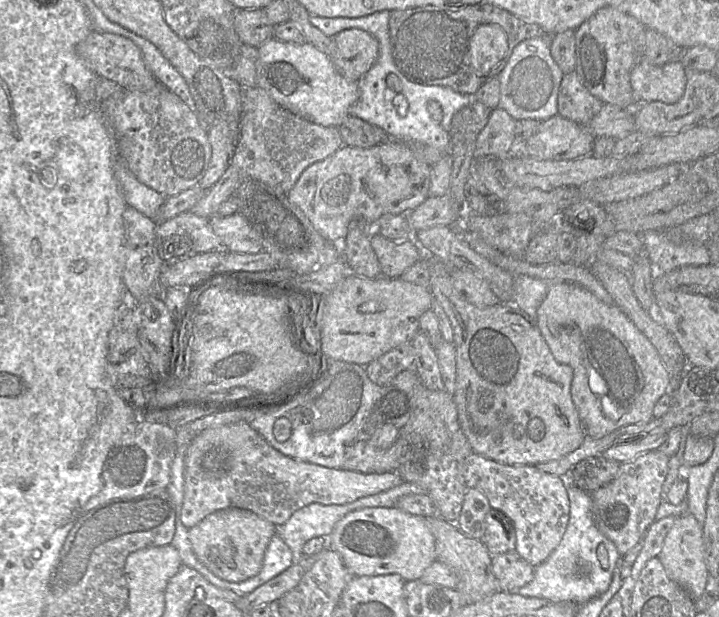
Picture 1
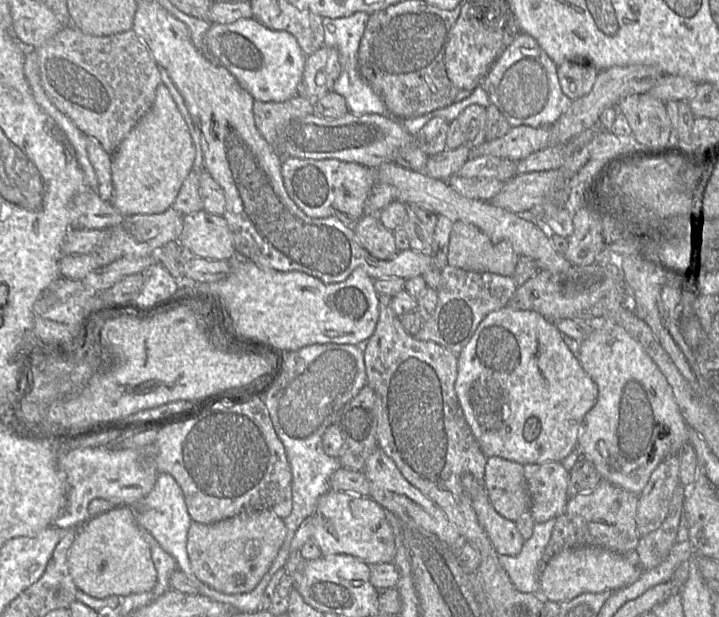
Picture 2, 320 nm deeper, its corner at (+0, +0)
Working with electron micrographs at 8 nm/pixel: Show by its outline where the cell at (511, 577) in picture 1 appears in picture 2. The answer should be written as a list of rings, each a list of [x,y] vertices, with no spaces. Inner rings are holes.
[[[471,473],[461,477],[462,486],[469,495],[474,511],[481,527],[484,529],[498,555],[516,556],[521,551],[524,539],[518,531],[515,522],[502,517],[492,506],[483,481],[477,480]]]

